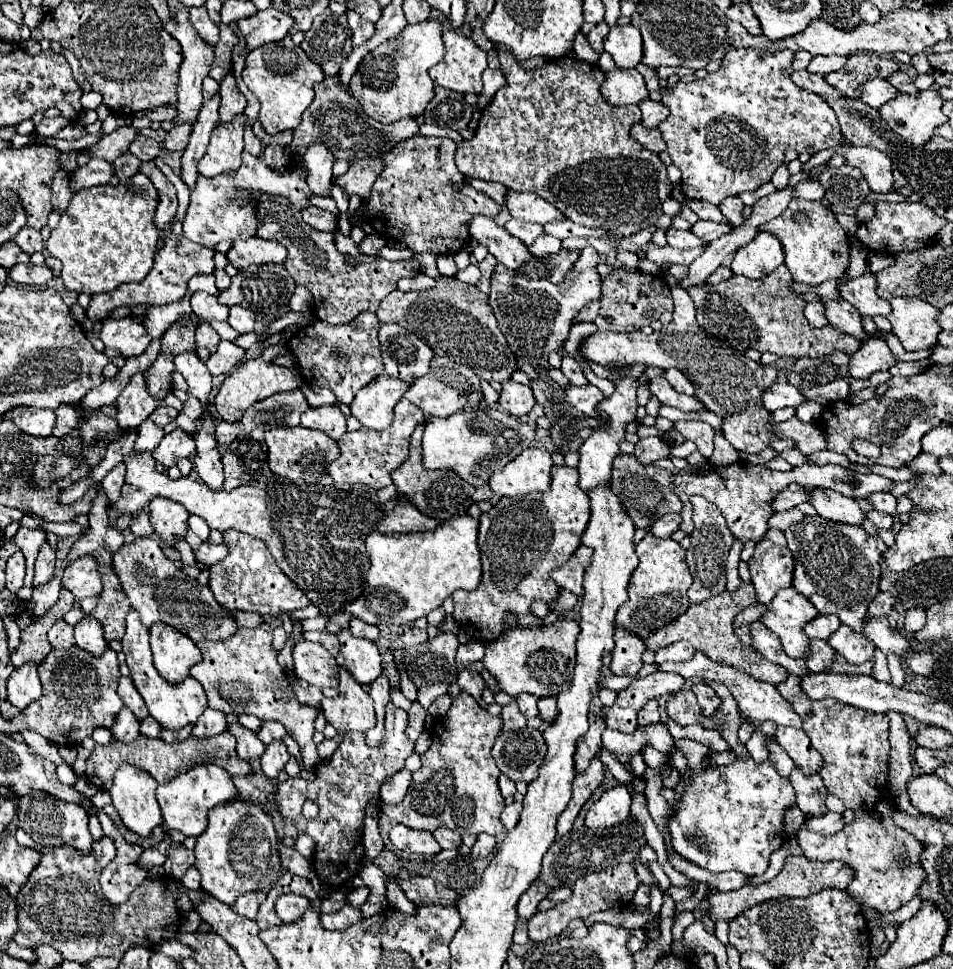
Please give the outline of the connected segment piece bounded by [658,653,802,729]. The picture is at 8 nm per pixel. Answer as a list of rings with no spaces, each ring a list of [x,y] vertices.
[[[696,653],[690,661],[682,661],[682,663],[660,663],[658,665],[660,671],[666,673],[678,673],[684,679],[692,679],[692,677],[700,677],[706,681],[718,681],[724,683],[730,693],[734,695],[734,699],[738,701],[738,709],[746,719],[752,719],[754,723],[762,723],[762,721],[774,721],[776,725],[784,725],[784,727],[802,727],[802,719],[800,715],[792,709],[792,705],[776,691],[774,685],[770,683],[762,683],[762,681],[754,681],[752,677],[746,677],[746,673],[738,673],[738,669],[730,669],[726,665],[714,665],[714,661],[710,661],[708,657],[702,657],[702,653]]]

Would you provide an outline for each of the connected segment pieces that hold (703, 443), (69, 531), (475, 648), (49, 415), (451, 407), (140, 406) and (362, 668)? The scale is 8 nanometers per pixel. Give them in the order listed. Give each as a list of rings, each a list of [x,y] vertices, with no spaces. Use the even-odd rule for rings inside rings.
[[[678,421],[676,423],[676,429],[690,441],[696,443],[698,451],[704,455],[704,457],[710,457],[712,455],[712,449],[714,449],[714,429],[704,423],[704,421]]]
[[[42,521],[40,527],[42,527],[44,531],[50,531],[50,533],[54,533],[54,535],[58,535],[58,537],[82,535],[82,527],[80,527],[76,521],[72,521],[72,523],[46,523],[46,521]]]
[[[470,639],[464,645],[460,645],[458,647],[458,653],[456,653],[456,661],[462,663],[464,667],[468,667],[474,661],[480,661],[482,657],[484,657],[484,643],[474,641],[474,639]]]
[[[10,409],[4,419],[12,421],[22,433],[40,439],[50,437],[56,425],[56,413],[52,409]]]
[[[434,357],[430,373],[418,377],[418,381],[414,381],[414,385],[406,391],[404,397],[414,405],[418,405],[428,417],[448,417],[452,413],[462,411],[466,405],[480,405],[484,401],[480,389],[480,377],[474,373],[474,369],[444,357]]]
[[[138,373],[130,379],[130,383],[124,387],[124,391],[118,395],[118,399],[114,401],[116,407],[116,423],[120,431],[138,427],[144,419],[148,419],[156,407],[160,405],[172,405],[178,411],[182,410],[183,402],[170,395],[166,401],[154,401],[154,397],[150,397],[146,393],[146,385],[144,385],[144,373]]]
[[[350,631],[338,633],[340,653],[336,657],[338,665],[348,669],[358,683],[372,683],[382,673],[382,657],[372,641],[356,639]]]

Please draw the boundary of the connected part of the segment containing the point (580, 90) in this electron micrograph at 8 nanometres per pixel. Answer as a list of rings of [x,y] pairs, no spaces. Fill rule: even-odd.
[[[496,45],[496,51],[506,85],[498,89],[494,99],[482,109],[474,137],[458,145],[458,171],[470,179],[498,181],[512,191],[542,195],[546,201],[562,209],[570,221],[584,227],[600,227],[618,237],[634,235],[654,225],[662,215],[662,203],[672,193],[672,183],[660,157],[646,151],[630,137],[630,127],[640,121],[640,109],[636,105],[610,105],[602,99],[600,85],[604,81],[604,71],[598,65],[572,57],[558,57],[528,71],[504,45]],[[586,187],[596,187],[598,191],[584,195]]]

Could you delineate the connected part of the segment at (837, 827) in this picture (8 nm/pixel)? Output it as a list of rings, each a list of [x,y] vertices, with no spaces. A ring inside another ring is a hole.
[[[826,813],[822,817],[808,819],[808,829],[814,833],[822,833],[822,835],[834,835],[834,833],[842,831],[844,825],[846,823],[844,823],[842,813]]]

